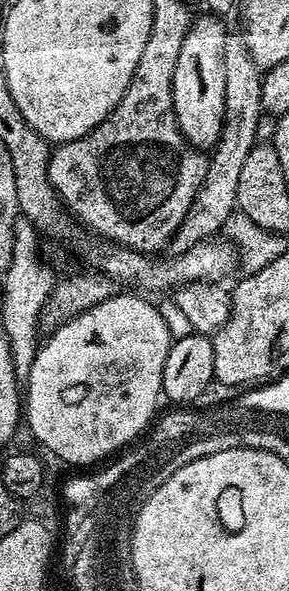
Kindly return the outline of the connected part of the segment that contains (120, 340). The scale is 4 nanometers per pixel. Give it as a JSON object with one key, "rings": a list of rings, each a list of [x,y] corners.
{"rings":[[[118,295],[91,307],[87,311],[77,314],[76,317],[58,325],[56,329],[48,334],[49,338],[44,338],[43,344],[37,350],[37,357],[31,367],[27,386],[23,393],[23,417],[29,421],[29,429],[33,432],[33,437],[41,445],[46,445],[57,457],[62,457],[65,461],[70,461],[73,465],[89,465],[100,462],[108,458],[115,451],[114,445],[119,445],[121,441],[133,436],[139,428],[147,428],[154,420],[153,412],[157,409],[157,400],[162,400],[161,380],[163,379],[163,363],[167,363],[167,351],[171,344],[171,338],[167,331],[167,323],[163,323],[160,308],[156,304],[148,305],[141,297],[124,297]]]}

